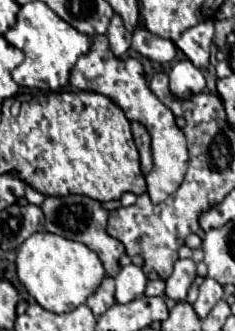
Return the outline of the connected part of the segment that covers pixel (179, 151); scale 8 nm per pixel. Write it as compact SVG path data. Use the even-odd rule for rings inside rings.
M96 36L92 40L92 50L76 62L76 66L70 74L70 84L78 90L108 96L112 102L116 102L124 110L128 120L138 120L140 124L146 126L146 130L152 138L152 142L150 142L152 170L146 176L148 194L150 194L152 202L158 204L158 202L164 202L172 192L176 192L176 188L182 184L186 168L188 168L186 138L184 138L182 130L176 126L174 114L164 104L160 104L160 100L150 92L146 78L144 78L142 64L134 58L126 58L126 60L116 58L108 48L108 38Z

